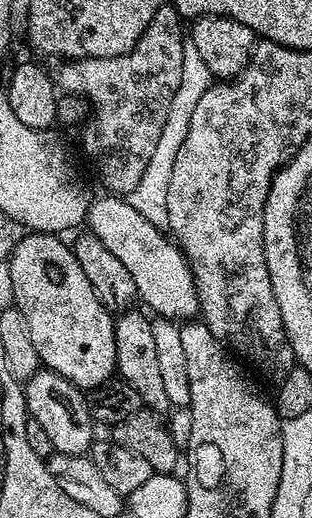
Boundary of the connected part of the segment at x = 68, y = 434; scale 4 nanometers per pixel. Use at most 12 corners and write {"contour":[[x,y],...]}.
{"contour":[[41,367],[26,383],[29,418],[55,452],[91,450],[85,394]]}

